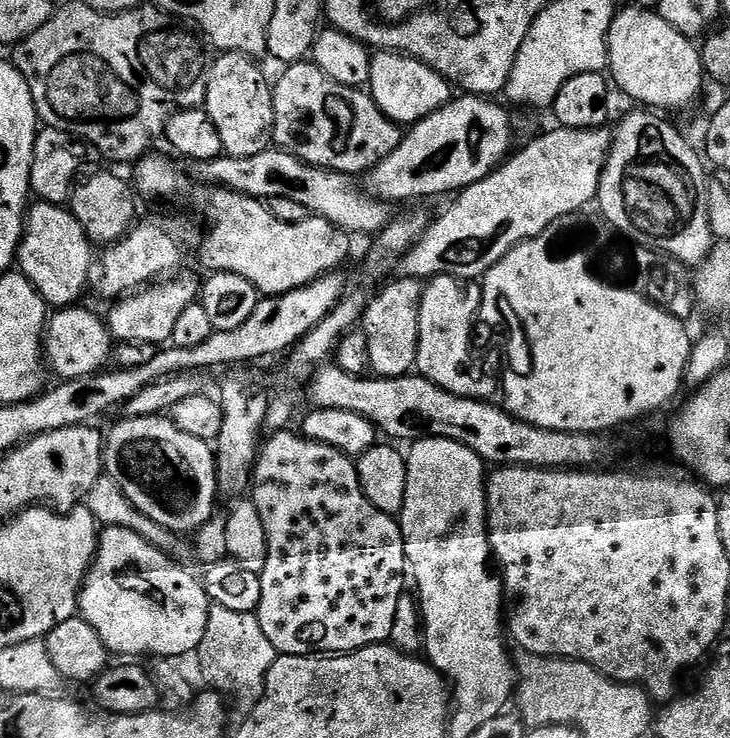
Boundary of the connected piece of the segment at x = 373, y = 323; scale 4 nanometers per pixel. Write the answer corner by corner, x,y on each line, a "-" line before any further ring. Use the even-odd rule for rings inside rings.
399,278
388,284
377,296
369,299
364,309
362,330
366,334
366,342
370,346
370,368
377,376
407,376
416,367
418,342
420,341
420,303
424,293
424,284
415,278

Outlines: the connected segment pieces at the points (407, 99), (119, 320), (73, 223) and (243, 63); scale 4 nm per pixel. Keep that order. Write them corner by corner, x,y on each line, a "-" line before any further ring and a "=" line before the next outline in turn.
380,50
372,56
370,78
366,88
378,110
382,110
386,118
401,126
411,126
419,120
424,120
440,108
445,108
454,99
453,85
449,84
443,76
439,76
421,60
391,50
=
184,276
181,280
164,278
153,282
131,294
125,295
119,302
113,303
106,315
108,330
113,341
133,344
134,342
150,342
157,346
164,346
171,341
174,334
174,322
186,310
186,306
197,303
198,284
190,277
=
36,202
29,207
24,221
24,236
20,239
18,253
18,268
24,273
25,278
38,290
38,294
44,299
45,304
53,309
66,308
77,303
76,300
84,292
84,287
89,287
90,277
94,272
94,245
88,239
88,235
82,230
78,218
67,207
58,204
46,204
=
225,52
217,55
217,60
209,67
206,77
208,89
202,108
207,112
209,118
218,126
218,138
222,138
224,152
238,158
250,158
254,154
262,154
272,140
272,123
274,122
274,106
272,105
273,85
268,84
264,72
259,68
253,57
244,55
243,52

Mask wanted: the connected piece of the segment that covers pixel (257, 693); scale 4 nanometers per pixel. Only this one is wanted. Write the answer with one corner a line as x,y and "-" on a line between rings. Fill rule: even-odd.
212,604
208,610
206,634
198,649
200,672
205,685
219,690
236,707
240,718
247,717
264,693
264,683
270,666
278,653
270,638
262,634
258,618
250,612
226,610
226,606
-
232,699
232,700
231,700

